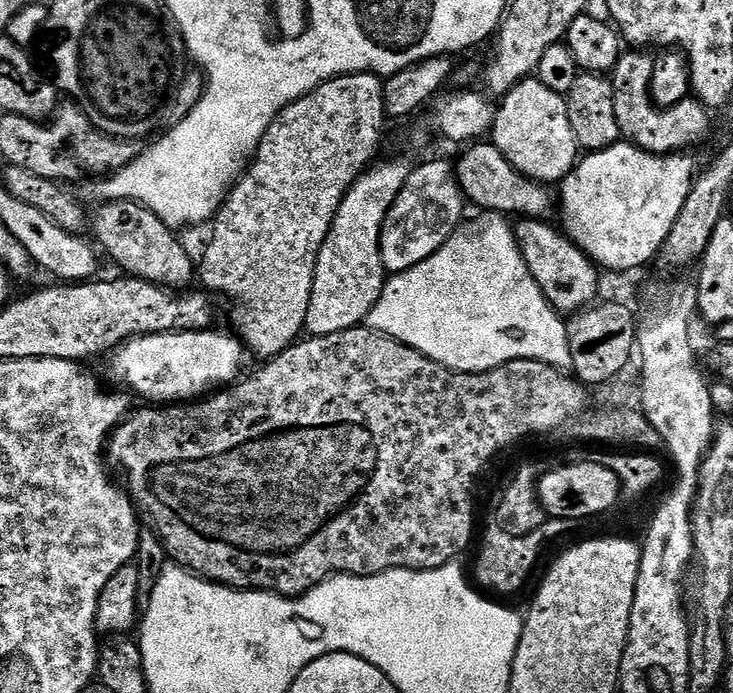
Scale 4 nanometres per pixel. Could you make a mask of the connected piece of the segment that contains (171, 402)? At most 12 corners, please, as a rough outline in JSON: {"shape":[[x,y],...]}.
{"shape":[[231,331],[136,336],[112,376],[156,406],[231,385],[246,348]]}

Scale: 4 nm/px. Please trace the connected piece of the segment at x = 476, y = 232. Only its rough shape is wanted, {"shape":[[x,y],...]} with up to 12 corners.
{"shape":[[509,217],[389,275],[367,327],[453,372],[571,369]]}

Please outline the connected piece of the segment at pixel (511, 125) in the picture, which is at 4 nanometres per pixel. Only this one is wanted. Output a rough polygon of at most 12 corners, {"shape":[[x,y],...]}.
{"shape":[[539,78],[499,101],[490,140],[559,185],[578,163],[567,99]]}

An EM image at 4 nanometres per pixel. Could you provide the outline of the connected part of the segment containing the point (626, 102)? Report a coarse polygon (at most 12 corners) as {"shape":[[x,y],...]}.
{"shape":[[628,50],[612,67],[620,135],[655,156],[708,132],[709,109],[689,98],[652,103],[656,60]]}

